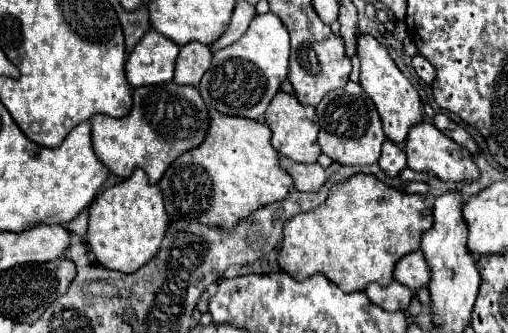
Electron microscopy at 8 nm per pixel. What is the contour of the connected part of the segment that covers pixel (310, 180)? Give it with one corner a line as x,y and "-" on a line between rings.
283,157
281,165
293,177
295,189
299,189
299,191
319,191
327,181
327,173
319,163
305,165
305,163
295,163
293,159

